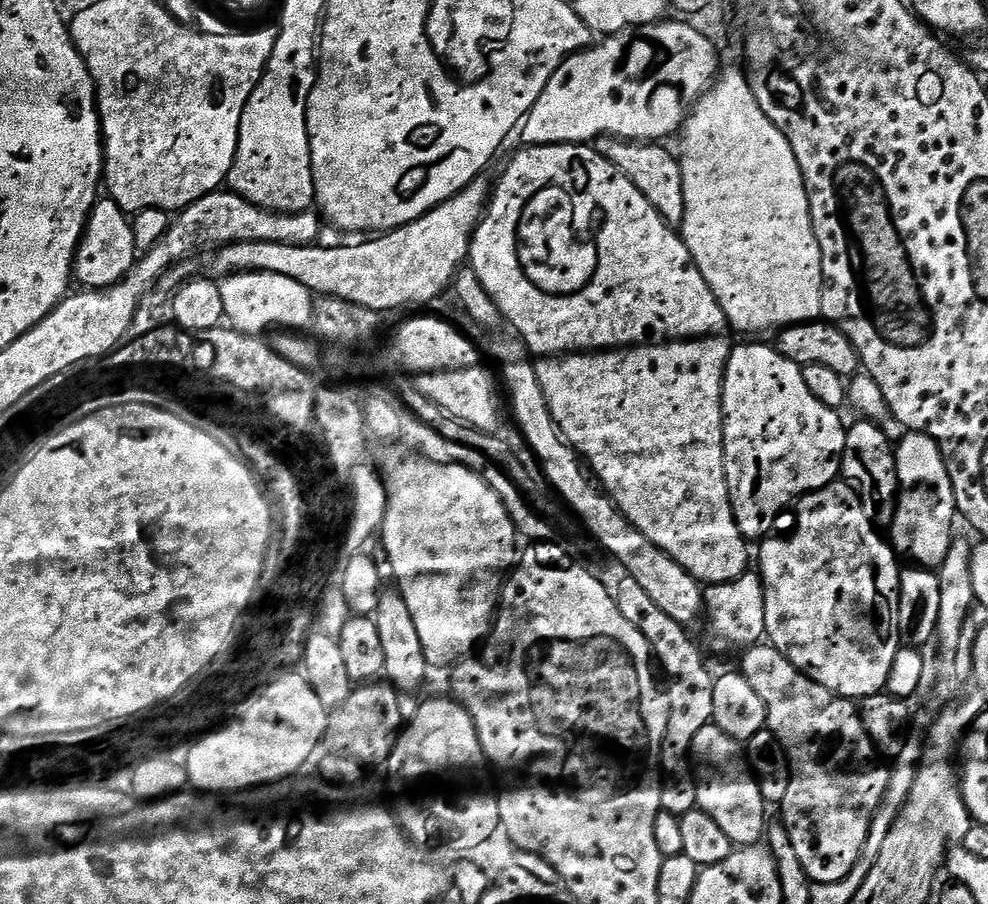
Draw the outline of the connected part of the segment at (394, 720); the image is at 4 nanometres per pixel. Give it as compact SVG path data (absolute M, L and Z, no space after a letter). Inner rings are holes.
M368 682L357 687L347 702L330 716L330 740L345 756L358 757L365 766L383 765L395 748L406 714L400 709L401 693L391 683Z

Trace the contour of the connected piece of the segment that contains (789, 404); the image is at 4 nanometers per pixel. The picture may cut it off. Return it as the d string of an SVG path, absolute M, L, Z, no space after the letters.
M771 343L768 344L740 344L733 347L728 355L726 370L724 371L724 385L722 386L722 410L724 411L724 473L728 479L728 497L732 500L732 513L740 533L749 542L760 542L773 531L776 519L784 512L788 503L799 501L800 497L810 492L817 492L833 483L841 475L842 457L844 448L848 445L849 433L844 432L844 424L840 421L841 413L835 408L827 408L814 394L810 394L810 386L806 386L806 378L801 365L792 360L787 360L781 352L776 351Z

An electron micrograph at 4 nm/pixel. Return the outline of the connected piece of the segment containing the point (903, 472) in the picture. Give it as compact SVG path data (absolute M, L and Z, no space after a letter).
M908 432L895 445L895 448L896 465L894 465L894 471L898 485L898 495L896 498L896 513L890 525L890 531L892 531L890 543L901 557L909 556L912 559L909 561L929 570L939 569L940 565L944 563L954 539L952 523L958 520L956 491L952 485L952 475L948 472L948 462L944 459L944 453L940 451L939 443L924 432Z

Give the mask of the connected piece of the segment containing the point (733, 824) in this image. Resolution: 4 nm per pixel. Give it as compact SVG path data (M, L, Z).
M711 723L698 730L691 755L694 757L695 767L704 768L698 772L696 808L704 811L713 820L711 823L720 828L726 838L732 840L733 845L759 845L766 836L766 805L756 777L752 775L742 755L741 745L731 740L716 724Z

